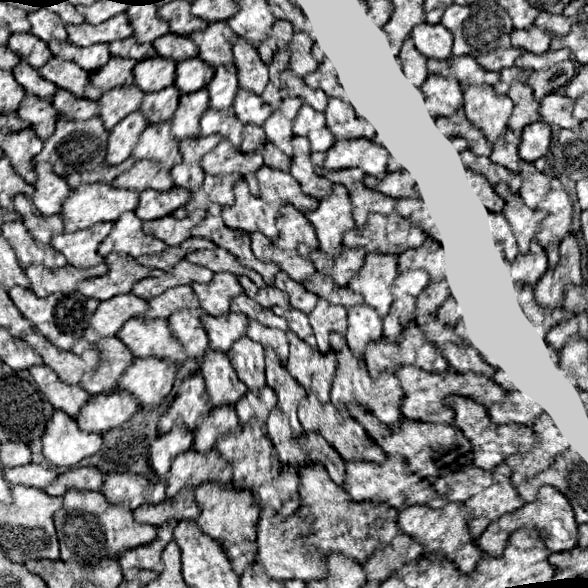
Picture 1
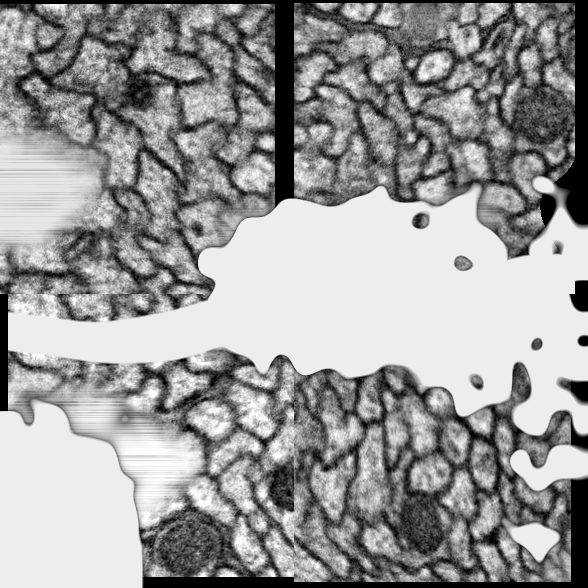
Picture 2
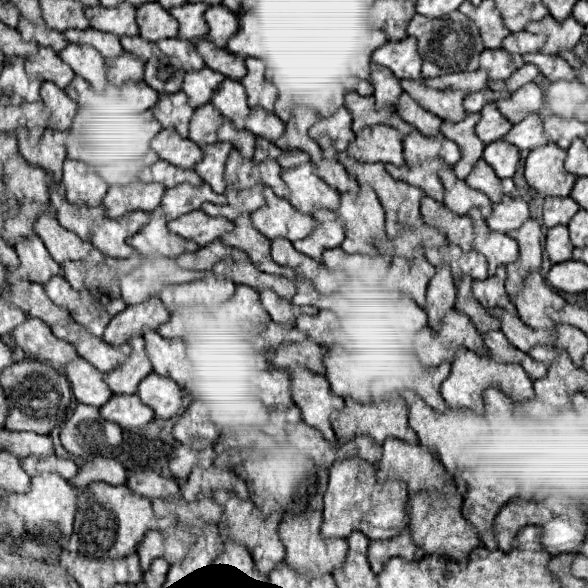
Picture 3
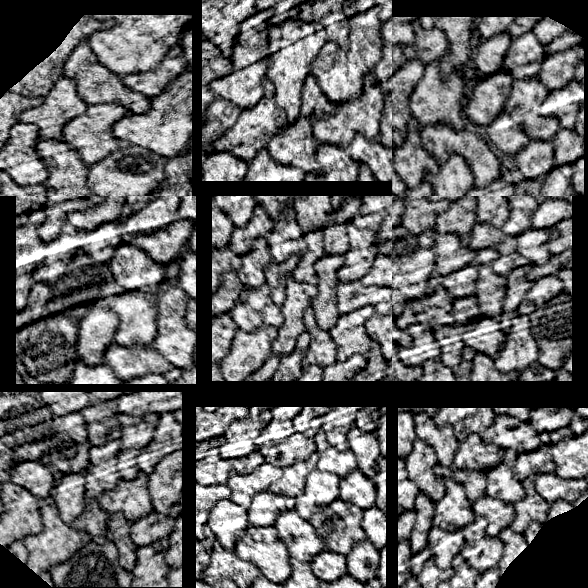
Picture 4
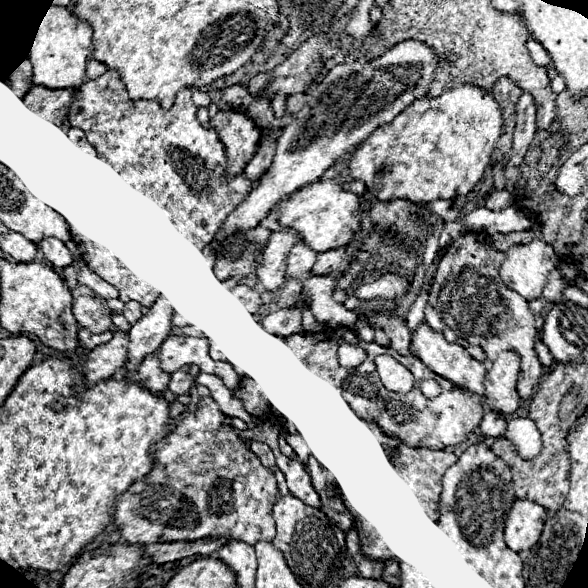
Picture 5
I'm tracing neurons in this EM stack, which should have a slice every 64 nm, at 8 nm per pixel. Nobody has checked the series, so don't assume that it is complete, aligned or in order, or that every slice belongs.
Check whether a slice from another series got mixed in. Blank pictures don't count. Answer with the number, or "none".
5

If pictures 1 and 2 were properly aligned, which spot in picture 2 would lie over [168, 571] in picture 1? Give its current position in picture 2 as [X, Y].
[30, 385]

